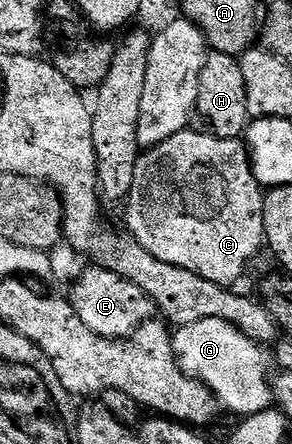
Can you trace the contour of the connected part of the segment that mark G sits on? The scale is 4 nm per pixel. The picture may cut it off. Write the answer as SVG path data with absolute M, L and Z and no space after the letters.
M214 318L180 326L174 331L171 343L184 374L196 382L204 382L215 393L215 399L224 411L250 416L272 409L271 358L260 343L245 336L245 332L238 330L233 323Z

